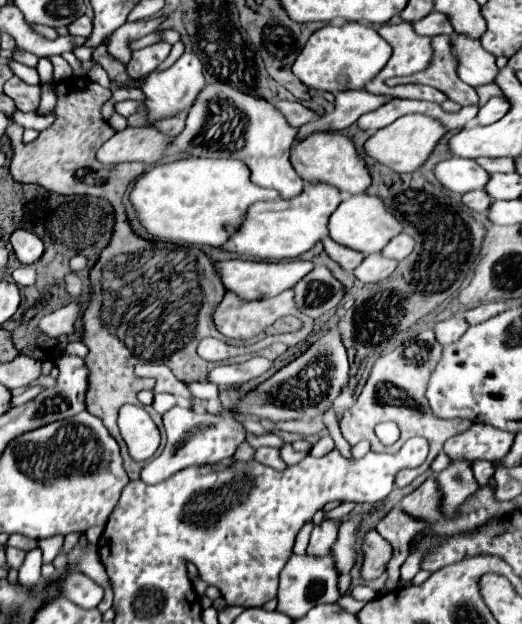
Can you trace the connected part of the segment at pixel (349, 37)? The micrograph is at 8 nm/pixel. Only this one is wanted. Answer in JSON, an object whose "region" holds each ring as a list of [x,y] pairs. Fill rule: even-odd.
{"region":[[[348,22],[344,26],[326,24],[310,36],[306,46],[298,54],[292,72],[304,86],[312,90],[338,94],[342,90],[362,90],[386,66],[390,56],[390,44],[380,38],[380,34],[372,26],[358,22]]]}

